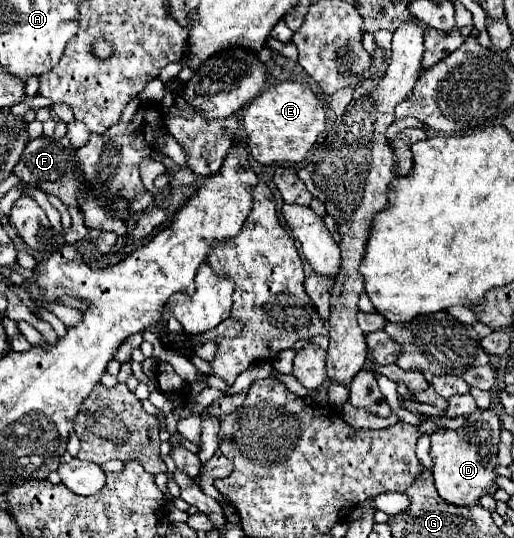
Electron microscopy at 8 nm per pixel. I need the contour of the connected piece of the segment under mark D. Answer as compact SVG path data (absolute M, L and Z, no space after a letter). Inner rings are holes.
M474 427L474 431L470 429L456 429L456 431L436 431L432 433L432 447L430 447L430 455L434 459L432 465L432 475L434 475L434 483L436 483L436 491L438 495L446 501L452 503L456 507L474 507L480 503L482 495L490 495L496 491L496 479L498 473L494 471L496 467L496 451L498 451L498 441L488 441L482 439Z

